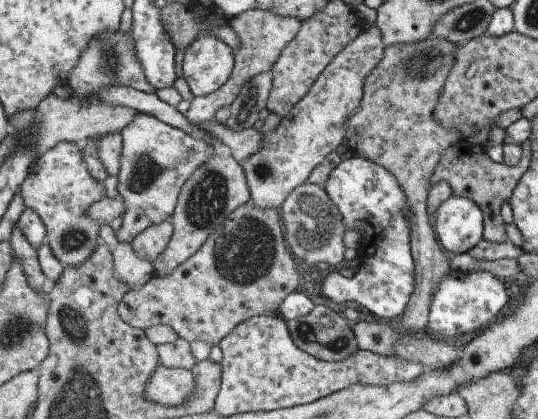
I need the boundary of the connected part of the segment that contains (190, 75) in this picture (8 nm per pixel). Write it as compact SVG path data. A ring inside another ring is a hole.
M212 30L202 32L183 51L182 73L191 93L194 96L204 96L215 91L231 73L234 53L212 35Z

